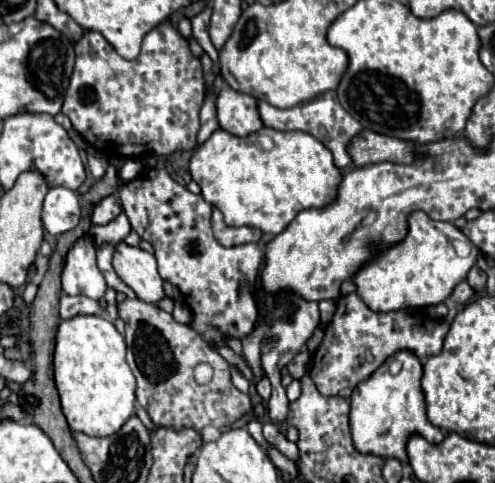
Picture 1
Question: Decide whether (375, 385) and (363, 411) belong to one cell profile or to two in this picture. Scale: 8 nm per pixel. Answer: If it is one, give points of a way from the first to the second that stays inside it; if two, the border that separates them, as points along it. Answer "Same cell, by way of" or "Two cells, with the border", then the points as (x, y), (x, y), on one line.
Same cell, by way of (373, 397)

